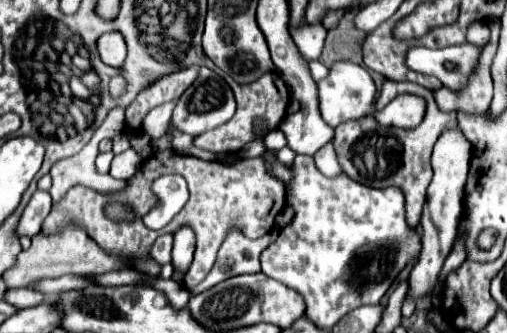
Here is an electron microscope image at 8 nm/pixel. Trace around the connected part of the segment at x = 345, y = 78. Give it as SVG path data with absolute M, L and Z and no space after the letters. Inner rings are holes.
M338 61L330 67L330 75L318 83L318 97L320 97L320 113L322 119L330 127L338 127L344 121L350 119L360 119L364 115L374 115L374 101L372 101L372 91L374 91L374 81L368 75L368 71L356 63L350 61ZM346 83L346 91L344 91Z

